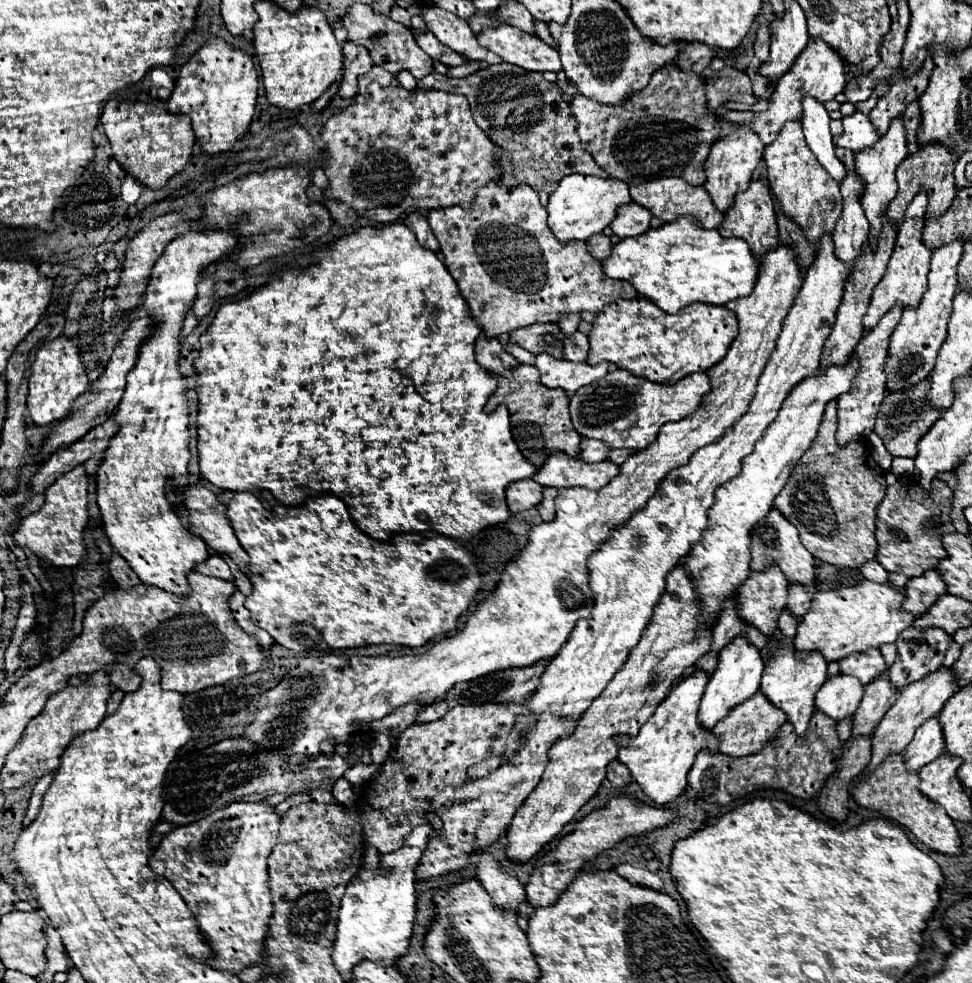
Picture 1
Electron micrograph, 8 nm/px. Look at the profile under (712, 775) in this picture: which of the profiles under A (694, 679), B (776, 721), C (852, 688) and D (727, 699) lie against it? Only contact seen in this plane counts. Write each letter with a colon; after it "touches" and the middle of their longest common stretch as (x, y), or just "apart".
A: touches (694, 761)
B: touches (756, 751)
C: touches (825, 714)
D: apart

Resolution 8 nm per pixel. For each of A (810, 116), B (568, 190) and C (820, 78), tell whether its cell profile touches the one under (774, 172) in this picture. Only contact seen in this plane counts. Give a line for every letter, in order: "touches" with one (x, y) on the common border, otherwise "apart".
A: touches (815, 155)
B: apart
C: touches (781, 128)

